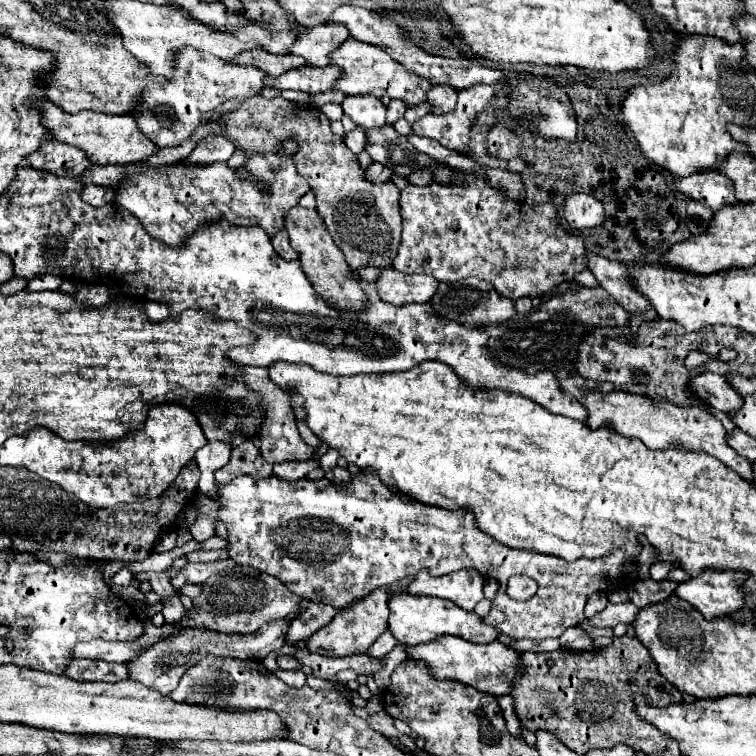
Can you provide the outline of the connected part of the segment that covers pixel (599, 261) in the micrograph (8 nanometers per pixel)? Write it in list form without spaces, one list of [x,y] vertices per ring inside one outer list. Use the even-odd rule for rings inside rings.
[[[588,254],[588,270],[594,274],[598,284],[610,292],[620,306],[628,312],[642,312],[648,306],[648,300],[628,284],[628,266],[622,262],[608,260],[598,254]]]

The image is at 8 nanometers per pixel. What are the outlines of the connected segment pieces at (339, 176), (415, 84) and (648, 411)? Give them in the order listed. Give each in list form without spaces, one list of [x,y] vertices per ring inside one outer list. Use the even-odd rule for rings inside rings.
[[[254,96],[254,98],[246,100],[236,112],[222,116],[220,120],[212,120],[196,130],[196,136],[200,140],[210,134],[220,134],[220,136],[228,138],[236,146],[236,150],[242,150],[246,154],[246,158],[252,158],[258,154],[266,156],[266,162],[272,172],[276,172],[276,168],[284,168],[284,164],[288,164],[288,160],[292,160],[292,164],[296,164],[296,170],[308,180],[312,192],[316,194],[316,210],[318,210],[320,218],[324,220],[336,246],[344,252],[350,270],[368,268],[368,266],[376,266],[376,268],[390,268],[392,266],[392,260],[396,258],[396,252],[400,246],[400,234],[402,234],[400,188],[394,182],[384,182],[384,184],[370,182],[366,178],[356,154],[352,154],[348,150],[342,136],[336,136],[330,130],[328,118],[316,106],[294,104],[290,100],[284,100],[282,96],[276,96],[272,100],[268,100],[264,96]],[[288,138],[296,140],[298,152],[292,156],[282,156],[280,152],[282,152],[282,146]]]
[[[348,38],[336,52],[332,52],[332,64],[344,70],[344,76],[334,86],[336,90],[342,90],[344,94],[370,94],[370,96],[382,98],[386,92],[390,98],[400,98],[400,100],[406,100],[408,106],[414,106],[426,100],[426,94],[432,88],[430,80],[424,80],[422,76],[408,72],[400,62],[392,60],[380,46],[360,42],[356,38]]]
[[[560,380],[562,390],[570,392],[576,396],[582,406],[588,410],[588,426],[590,428],[600,428],[606,422],[614,426],[614,430],[622,436],[628,438],[640,438],[650,450],[664,450],[664,448],[688,448],[690,452],[708,452],[710,456],[716,456],[722,464],[726,464],[730,470],[738,472],[744,480],[752,482],[752,462],[744,460],[744,456],[736,454],[728,442],[726,442],[726,432],[722,422],[712,416],[706,410],[700,408],[680,408],[668,402],[654,402],[650,398],[642,396],[632,396],[626,392],[614,390],[608,396],[600,396],[596,392],[588,392],[586,396],[580,396],[580,388],[574,386],[572,380]]]

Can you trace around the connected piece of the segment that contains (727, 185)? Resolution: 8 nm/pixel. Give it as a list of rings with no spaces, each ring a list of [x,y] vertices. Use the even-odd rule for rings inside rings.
[[[716,170],[696,172],[686,178],[674,178],[674,186],[682,194],[702,202],[712,210],[720,210],[724,204],[736,204],[732,180]]]

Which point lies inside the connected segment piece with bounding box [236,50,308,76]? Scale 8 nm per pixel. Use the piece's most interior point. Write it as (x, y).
(274, 65)

